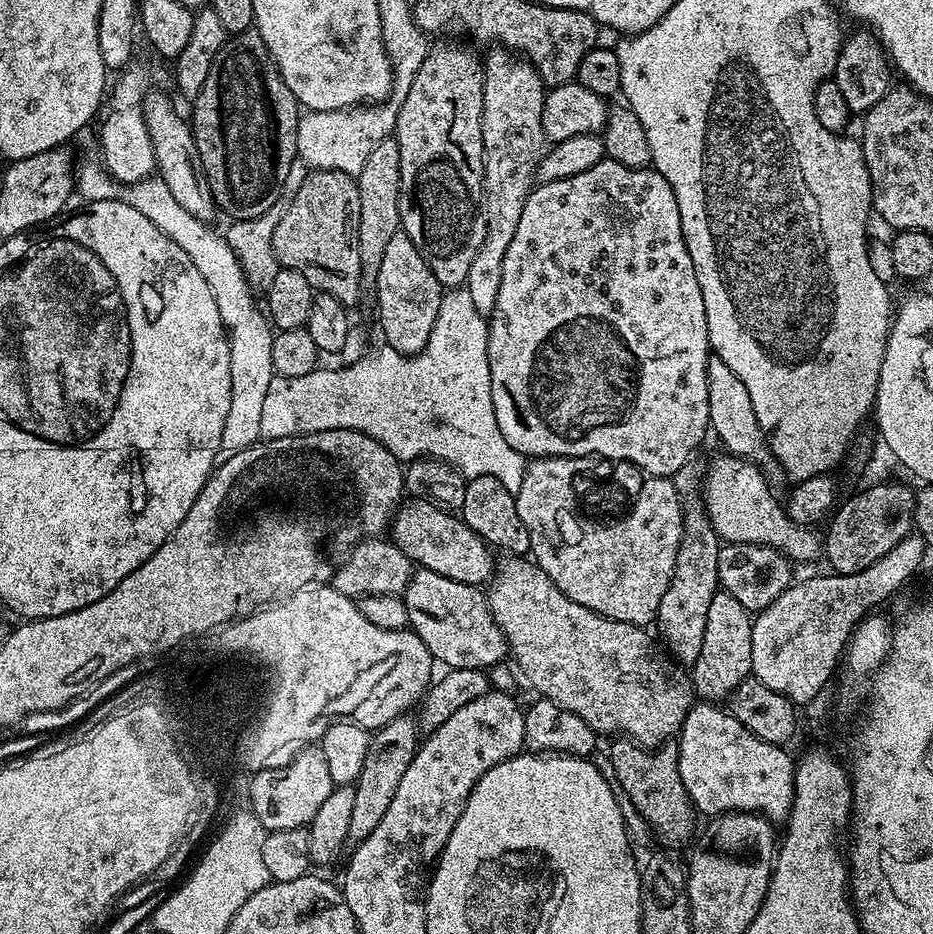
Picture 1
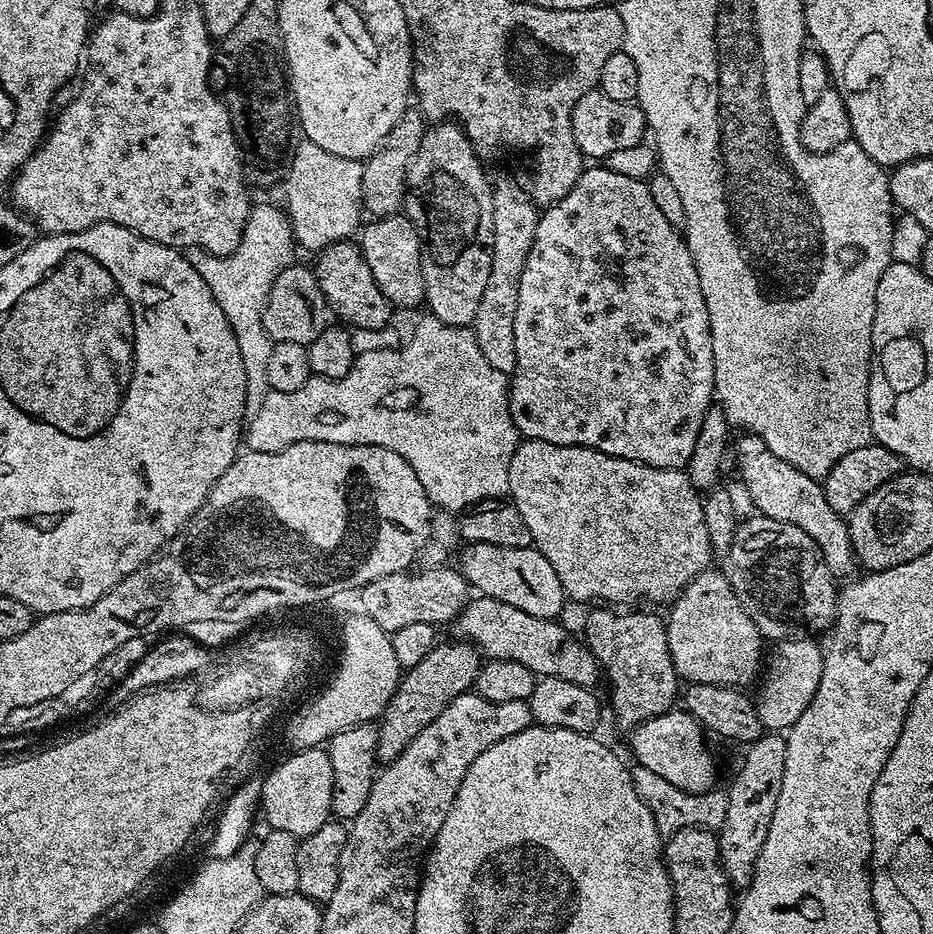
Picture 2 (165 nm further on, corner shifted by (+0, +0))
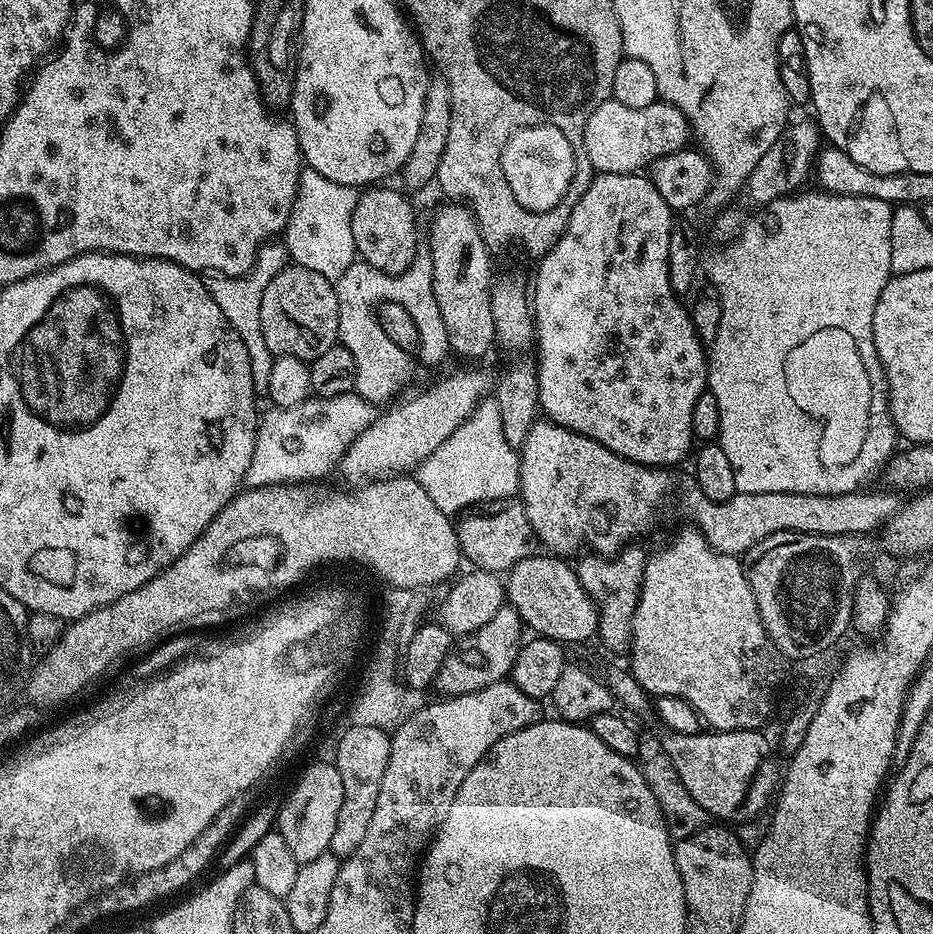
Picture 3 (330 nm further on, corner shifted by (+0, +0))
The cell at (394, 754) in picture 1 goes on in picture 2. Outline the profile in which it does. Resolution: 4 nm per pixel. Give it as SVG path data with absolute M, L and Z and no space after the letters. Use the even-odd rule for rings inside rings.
M455 642L456 644L437 643L435 648L418 662L418 666L407 669L401 675L400 684L396 688L396 693L392 695L392 701L384 707L384 711L378 720L376 728L376 758L380 762L391 762L406 750L406 746L454 698L463 696L475 685L478 674L482 667L482 657L476 651L476 645L471 642Z

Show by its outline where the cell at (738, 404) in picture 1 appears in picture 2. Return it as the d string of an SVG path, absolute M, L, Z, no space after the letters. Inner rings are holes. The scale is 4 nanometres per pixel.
M751 434L741 437L734 444L736 468L740 471L740 480L744 483L745 490L748 491L749 502L756 507L753 509L759 515L774 518L778 522L790 522L790 526L798 526L798 530L810 534L833 577L855 577L858 561L851 546L847 519L838 510L830 510L823 483L802 474L802 470L790 466L790 462L782 462L782 458L778 458L778 454L774 454L768 449L766 442L762 442L762 438Z

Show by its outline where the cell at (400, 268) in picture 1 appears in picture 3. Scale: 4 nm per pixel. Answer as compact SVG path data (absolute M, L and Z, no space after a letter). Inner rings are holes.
M372 186L357 195L352 215L354 246L361 261L386 274L397 276L410 266L418 251L416 212L402 193L384 187L388 186Z

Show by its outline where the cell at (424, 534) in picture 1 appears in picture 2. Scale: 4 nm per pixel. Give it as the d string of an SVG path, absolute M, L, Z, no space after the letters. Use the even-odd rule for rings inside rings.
M468 544L464 552L464 565L458 571L477 593L494 598L498 602L506 602L518 610L526 610L526 614L534 614L534 618L556 620L559 612L566 605L566 597L562 590L562 582L558 582L558 574L554 574L554 566L535 546L515 548L514 546L494 546L493 544Z

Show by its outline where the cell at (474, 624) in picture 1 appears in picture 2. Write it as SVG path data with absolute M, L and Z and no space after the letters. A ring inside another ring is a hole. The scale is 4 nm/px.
M483 594L469 599L456 616L455 628L460 635L457 637L475 644L481 657L522 662L522 666L526 666L526 670L530 670L537 678L557 676L590 689L595 689L596 683L602 680L600 661L583 639L576 637L575 640L556 620L534 618L534 614L526 614L526 610L518 610L506 602L498 602Z

